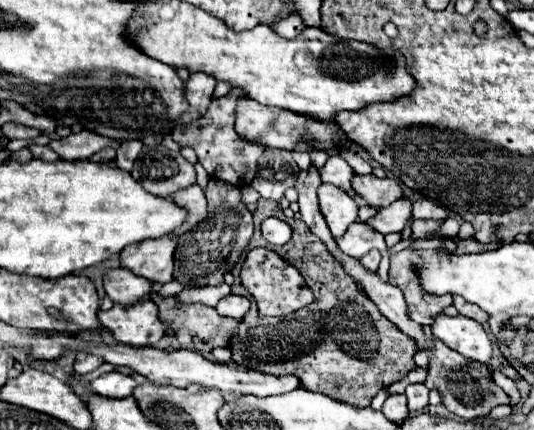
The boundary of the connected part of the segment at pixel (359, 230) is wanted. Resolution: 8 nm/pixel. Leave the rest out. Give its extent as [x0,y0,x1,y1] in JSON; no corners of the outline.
[336,222,388,258]

